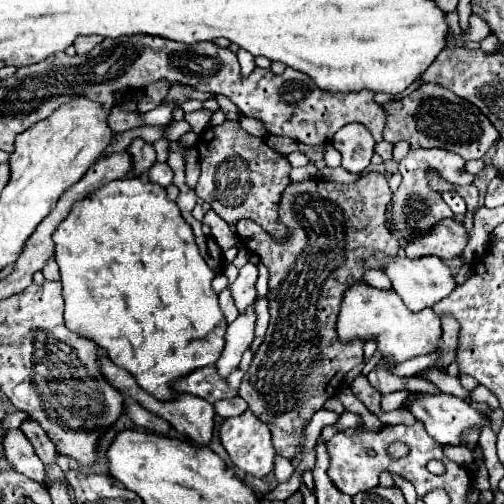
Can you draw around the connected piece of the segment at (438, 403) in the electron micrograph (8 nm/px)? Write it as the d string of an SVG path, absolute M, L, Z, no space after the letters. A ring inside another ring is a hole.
M410 393L402 405L426 425L430 437L442 445L460 445L460 433L472 425L484 425L482 415L464 399L448 393Z

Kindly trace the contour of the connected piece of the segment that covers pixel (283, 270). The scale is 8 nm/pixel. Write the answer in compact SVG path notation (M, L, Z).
M364 173L356 183L340 185L334 181L306 179L300 183L290 183L284 189L278 209L278 221L286 225L286 239L276 241L266 229L256 221L240 219L234 229L248 251L256 253L260 261L268 267L268 303L270 303L270 325L266 339L252 359L250 371L244 375L238 395L248 403L248 409L270 427L272 441L278 455L292 459L300 451L300 435L310 417L324 405L326 399L334 397L346 373L362 363L362 341L342 343L336 335L336 317L342 301L342 293L356 281L362 281L366 267L380 269L372 251L382 249L388 255L398 253L398 241L384 227L384 209L392 199L388 179L382 173Z

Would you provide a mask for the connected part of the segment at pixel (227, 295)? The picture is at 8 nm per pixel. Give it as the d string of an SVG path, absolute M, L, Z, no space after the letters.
M228 283L228 287L218 297L220 297L220 309L224 313L224 319L230 323L232 319L238 317L238 309L236 309L236 305L232 301L232 293L230 293L230 283Z

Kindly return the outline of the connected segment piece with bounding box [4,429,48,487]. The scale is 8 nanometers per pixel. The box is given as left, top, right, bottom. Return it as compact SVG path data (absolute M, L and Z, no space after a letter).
M8 429L6 431L4 455L8 457L8 461L12 463L12 467L18 473L22 473L22 475L38 481L40 485L48 487L44 463L36 457L32 443L24 437L24 433L20 429Z

